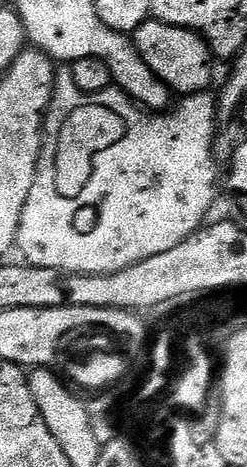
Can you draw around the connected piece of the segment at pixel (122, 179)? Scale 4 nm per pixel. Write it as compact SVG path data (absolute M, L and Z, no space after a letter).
M69 69L60 70L55 76L55 92L47 106L43 124L43 152L39 155L37 177L29 193L29 201L25 201L25 209L21 213L17 247L20 252L23 250L23 255L27 258L24 260L32 267L48 267L64 273L108 275L157 253L165 253L165 249L173 249L173 245L181 245L181 241L185 241L193 232L204 226L206 219L203 218L210 213L219 187L221 191L221 163L215 156L215 132L220 126L219 105L214 94L184 95L166 113L148 113L118 89L87 95L81 89L77 89L73 73Z

